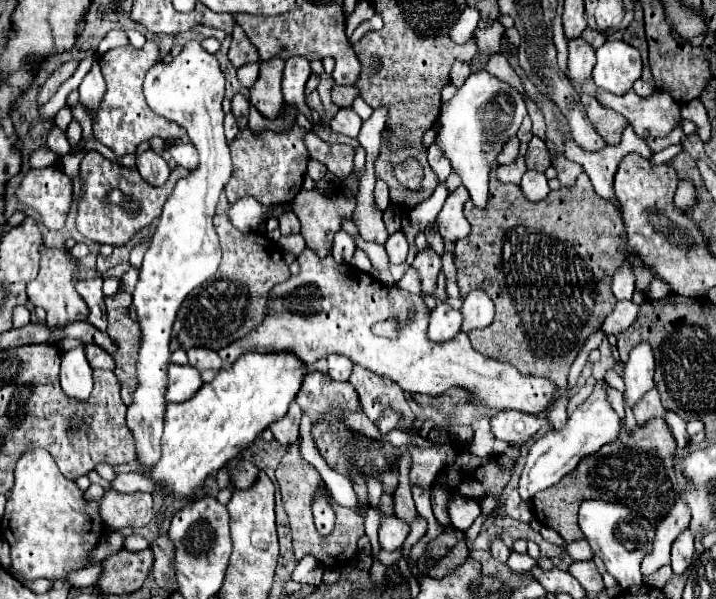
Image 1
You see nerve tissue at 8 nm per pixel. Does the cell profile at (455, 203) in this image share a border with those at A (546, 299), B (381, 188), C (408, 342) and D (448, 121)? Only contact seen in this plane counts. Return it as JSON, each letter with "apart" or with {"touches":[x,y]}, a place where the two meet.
{"A":{"touches":[466,220]},"B":"apart","C":"apart","D":{"touches":[467,189]}}

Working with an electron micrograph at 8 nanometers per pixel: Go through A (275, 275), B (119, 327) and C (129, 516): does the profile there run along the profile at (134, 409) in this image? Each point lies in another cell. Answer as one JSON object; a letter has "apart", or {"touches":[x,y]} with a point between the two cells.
{"A":{"touches":[206,279]},"B":{"touches":[135,361]},"C":"apart"}

